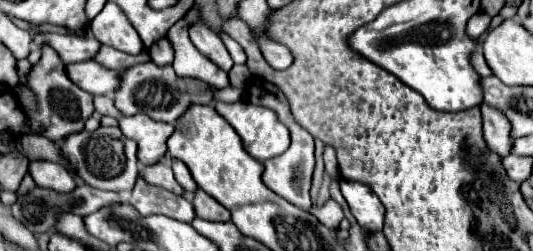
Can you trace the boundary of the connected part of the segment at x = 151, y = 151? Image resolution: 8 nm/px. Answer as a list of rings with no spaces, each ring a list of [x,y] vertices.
[[[122,116],[118,120],[124,136],[132,138],[138,144],[138,160],[142,166],[158,162],[166,152],[166,140],[174,132],[174,126],[168,122],[150,120],[150,116]]]

